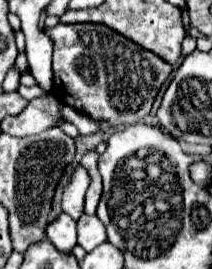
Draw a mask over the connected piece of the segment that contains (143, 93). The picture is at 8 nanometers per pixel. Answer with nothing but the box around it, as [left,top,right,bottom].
[45,23,173,127]

